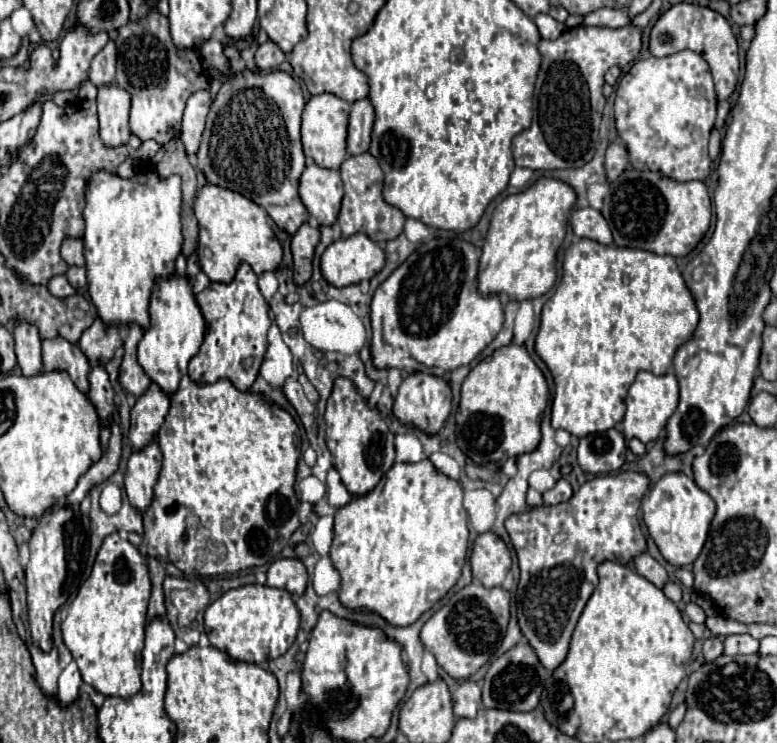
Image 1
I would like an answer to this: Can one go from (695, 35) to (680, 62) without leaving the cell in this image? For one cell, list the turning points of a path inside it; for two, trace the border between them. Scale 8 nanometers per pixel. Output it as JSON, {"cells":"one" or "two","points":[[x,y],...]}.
{"cells":"two","points":[[649,54],[660,58],[668,57],[684,50],[691,50],[702,54],[703,59],[709,64],[718,100]]}

